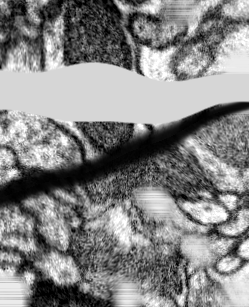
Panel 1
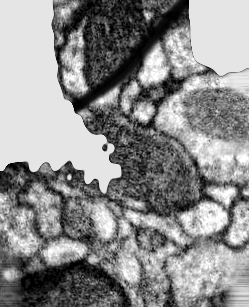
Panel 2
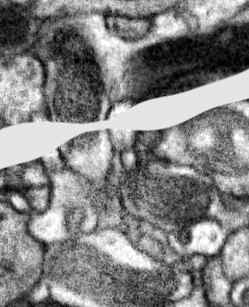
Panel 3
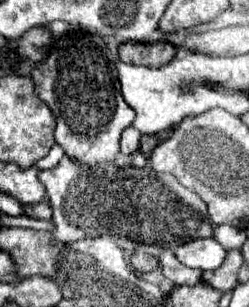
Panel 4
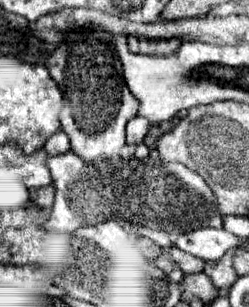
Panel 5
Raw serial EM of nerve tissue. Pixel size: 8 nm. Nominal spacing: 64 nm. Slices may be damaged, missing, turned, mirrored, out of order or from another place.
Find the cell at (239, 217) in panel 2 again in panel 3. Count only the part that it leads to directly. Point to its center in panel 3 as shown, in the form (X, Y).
(219, 288)

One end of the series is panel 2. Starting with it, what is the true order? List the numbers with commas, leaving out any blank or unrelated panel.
2, 1, 4, 5, 3

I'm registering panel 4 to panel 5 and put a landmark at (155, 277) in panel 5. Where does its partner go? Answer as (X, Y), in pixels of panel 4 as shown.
(155, 292)

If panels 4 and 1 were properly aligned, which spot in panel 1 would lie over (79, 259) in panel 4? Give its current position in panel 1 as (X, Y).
(93, 243)

